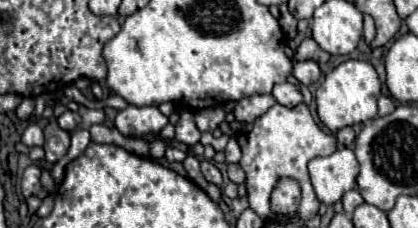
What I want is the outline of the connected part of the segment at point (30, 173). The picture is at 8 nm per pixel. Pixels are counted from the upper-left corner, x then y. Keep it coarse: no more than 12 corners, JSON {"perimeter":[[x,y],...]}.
{"perimeter":[[31,165],[23,171],[21,191],[25,197],[41,191],[41,169]]}

